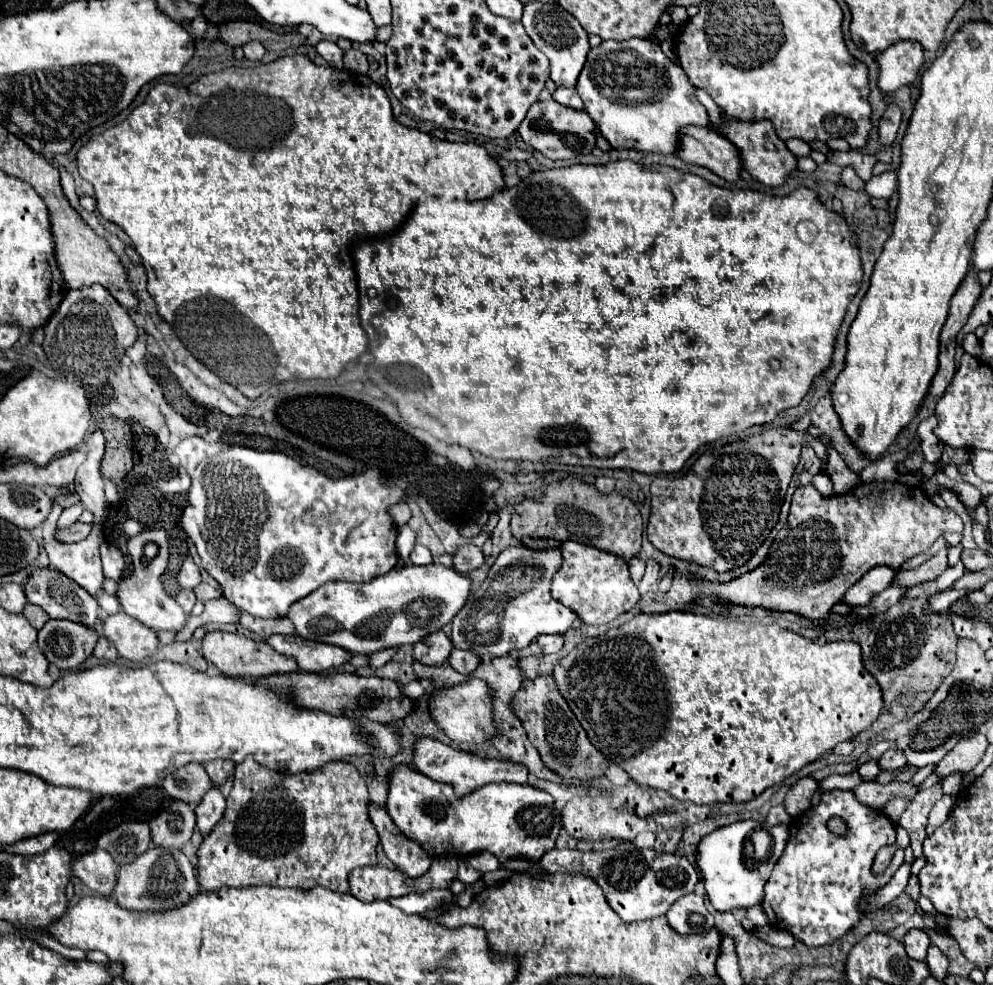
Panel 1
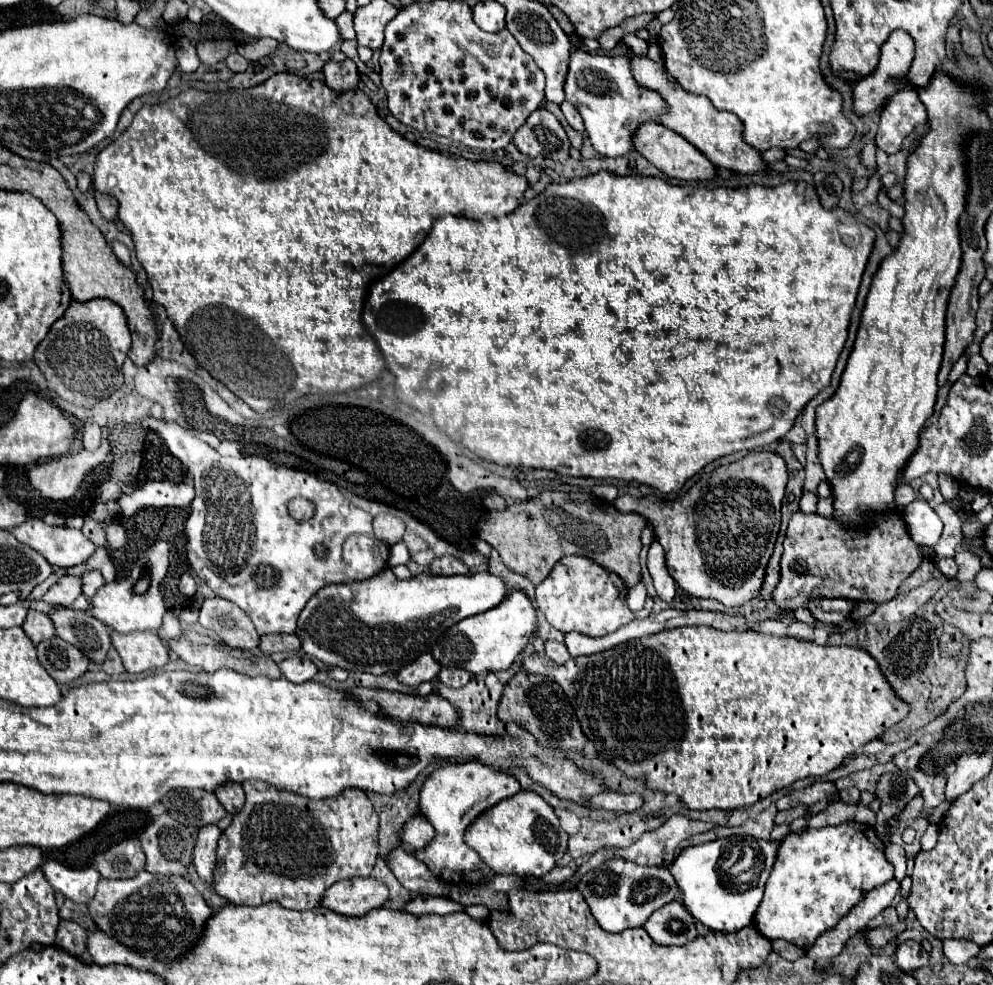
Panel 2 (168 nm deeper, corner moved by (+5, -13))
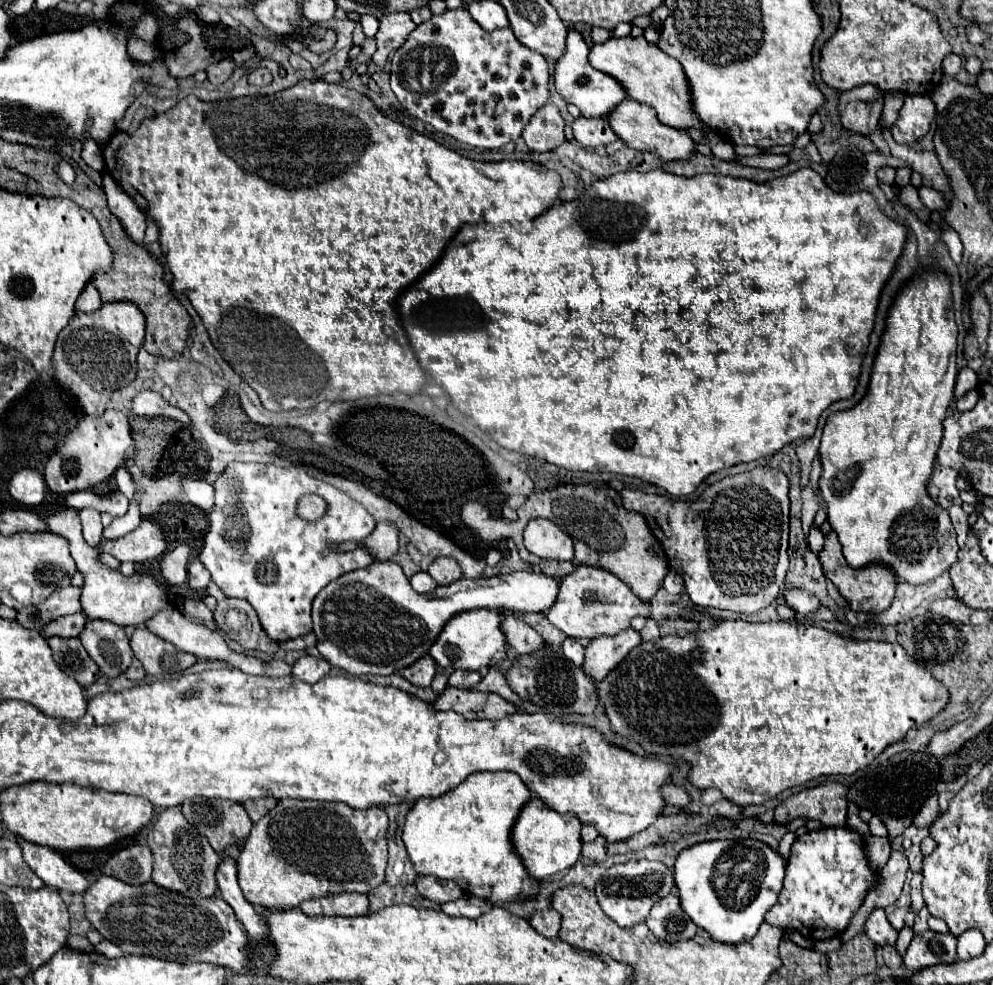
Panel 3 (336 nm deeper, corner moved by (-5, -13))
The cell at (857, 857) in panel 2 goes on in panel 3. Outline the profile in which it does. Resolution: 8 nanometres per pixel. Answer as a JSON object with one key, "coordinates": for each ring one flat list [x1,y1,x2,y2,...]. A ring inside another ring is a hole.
{"coordinates":[[845,826,805,832,793,842,779,902,767,912,765,922,783,930,797,930,815,942,837,938,877,880,877,874,867,866,863,838,857,832]]}

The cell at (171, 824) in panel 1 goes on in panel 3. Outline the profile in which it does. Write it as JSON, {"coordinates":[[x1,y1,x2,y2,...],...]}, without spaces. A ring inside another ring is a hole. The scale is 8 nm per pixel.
{"coordinates":[[167,808,147,832,147,844,153,852,153,882,161,888,181,892,187,898,213,898,219,890,215,872,221,856,211,848,207,838,199,834,181,814,179,808]]}

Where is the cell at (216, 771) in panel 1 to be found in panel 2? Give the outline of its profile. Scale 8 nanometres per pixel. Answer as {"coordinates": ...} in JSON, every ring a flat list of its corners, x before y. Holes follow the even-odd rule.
{"coordinates":[[229,782,229,784,221,784,217,790,215,790,215,796,217,800,223,804,223,808,231,814,235,814,237,810,241,810,243,802,245,802,245,792,241,788,241,784,237,782]]}

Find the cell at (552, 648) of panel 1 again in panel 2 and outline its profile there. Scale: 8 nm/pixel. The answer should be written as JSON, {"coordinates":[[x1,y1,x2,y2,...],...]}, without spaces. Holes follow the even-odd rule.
{"coordinates":[[545,642,545,654,547,658,551,658,555,664,565,664,569,660,569,650,561,644,561,642]]}

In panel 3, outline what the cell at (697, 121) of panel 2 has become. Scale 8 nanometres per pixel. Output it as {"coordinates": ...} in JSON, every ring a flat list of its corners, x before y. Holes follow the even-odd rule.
{"coordinates":[[611,36,601,44,593,44,589,52,589,62,595,70,615,78,621,84,621,88,629,94,629,98,653,106,659,122,671,128,703,128,701,122,695,122,695,118,691,118,691,106,687,106,687,80,683,78,683,68,675,58,667,56,663,50,647,42,643,36]]}

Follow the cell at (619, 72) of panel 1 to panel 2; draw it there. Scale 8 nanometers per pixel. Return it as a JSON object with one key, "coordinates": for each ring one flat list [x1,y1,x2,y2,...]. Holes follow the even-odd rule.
{"coordinates":[[585,50,573,52,565,82,565,98,583,116,585,132,593,148,607,158,631,154,635,150,633,140,637,130,645,122,655,122,669,112,669,106,659,92,645,88,635,80,627,56,601,56]]}

